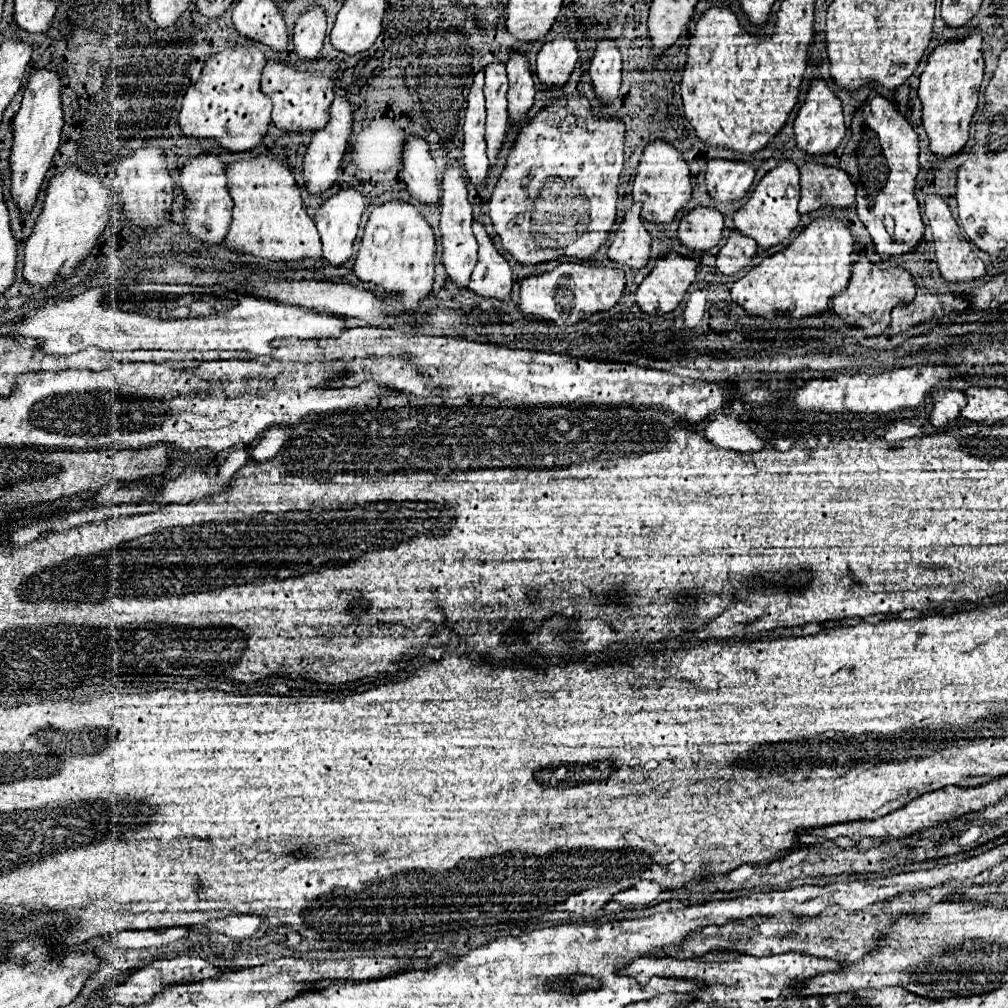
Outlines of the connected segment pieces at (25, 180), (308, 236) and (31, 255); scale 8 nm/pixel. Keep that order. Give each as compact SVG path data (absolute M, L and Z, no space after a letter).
M48 69L34 71L28 79L22 107L14 117L14 143L10 153L10 173L12 173L10 195L20 213L30 213L36 205L44 175L52 167L54 153L58 151L60 145L62 125L64 121L60 105L60 77Z
M252 157L230 165L226 171L228 191L234 201L230 229L224 239L226 249L268 261L298 261L320 257L322 243L318 241L316 225L306 215L300 199L300 187L280 157Z
M70 167L58 173L46 191L44 209L36 221L36 227L26 241L24 279L32 287L50 287L56 279L68 277L74 269L92 253L100 233L108 223L110 193L104 189L102 179L74 171Z

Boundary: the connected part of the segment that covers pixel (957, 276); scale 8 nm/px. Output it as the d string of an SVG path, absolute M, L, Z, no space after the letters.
M930 195L926 199L926 217L932 229L932 237L934 237L934 249L936 249L936 263L938 263L938 271L944 277L944 281L948 283L964 283L964 281L974 281L974 279L982 279L986 275L986 265L982 263L982 259L974 253L972 245L966 241L960 225L956 223L956 219L952 217L948 205L942 201L942 197L938 195Z

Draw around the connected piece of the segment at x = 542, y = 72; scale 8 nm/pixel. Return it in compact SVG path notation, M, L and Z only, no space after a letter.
M554 39L546 43L538 53L538 71L540 83L552 91L558 87L564 87L570 79L570 73L574 71L578 61L576 41L572 39Z

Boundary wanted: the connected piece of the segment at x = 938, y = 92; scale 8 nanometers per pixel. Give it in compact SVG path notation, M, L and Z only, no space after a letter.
M974 29L962 41L940 43L928 57L928 65L920 77L918 97L922 101L922 125L930 137L930 151L938 159L948 159L964 149L970 137L970 121L978 107L978 91L984 75L982 37Z

